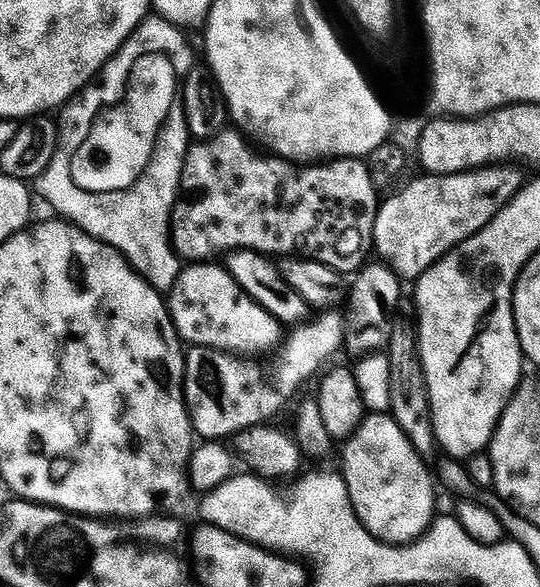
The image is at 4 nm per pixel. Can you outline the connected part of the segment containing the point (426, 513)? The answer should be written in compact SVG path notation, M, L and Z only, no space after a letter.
M389 414L364 415L363 423L351 436L348 436L343 448L343 468L341 475L347 483L349 498L353 502L353 510L357 518L378 540L385 544L409 544L419 539L436 519L435 513L435 480L427 473L424 457L417 454L409 438L397 426L397 422Z

